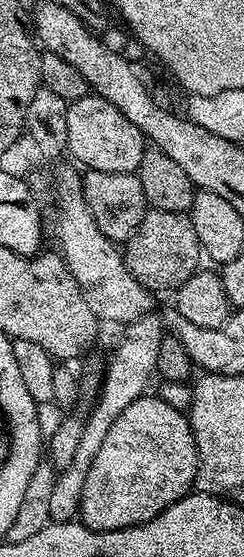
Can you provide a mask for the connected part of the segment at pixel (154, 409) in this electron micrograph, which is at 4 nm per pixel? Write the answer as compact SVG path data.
M159 396L138 398L111 425L106 440L93 457L82 485L79 521L91 530L121 530L154 520L154 516L193 489L197 468L196 441L187 413L172 407Z

